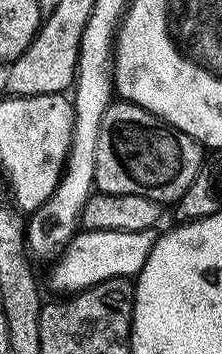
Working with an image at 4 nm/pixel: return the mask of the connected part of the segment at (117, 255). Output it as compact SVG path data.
M90 229L74 233L65 248L56 254L49 273L49 285L61 295L78 293L80 289L90 289L101 281L133 279L153 250L155 233L147 231L91 231Z

